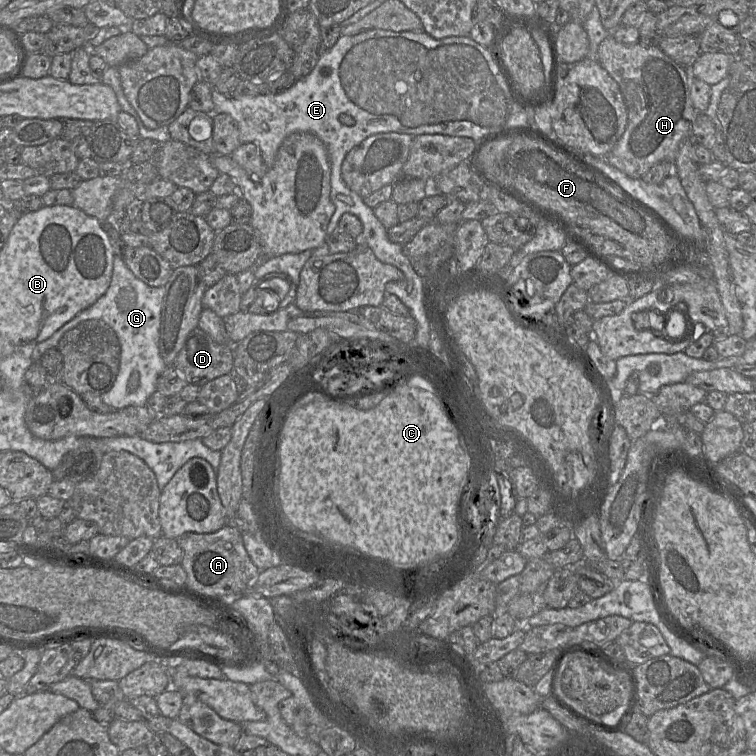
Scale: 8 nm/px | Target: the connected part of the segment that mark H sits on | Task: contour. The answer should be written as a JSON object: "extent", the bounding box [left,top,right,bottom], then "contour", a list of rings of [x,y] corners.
{"extent":[598,34,698,178],"contour":[[[610,34],[600,43],[599,48],[598,48],[598,61],[601,64],[601,66],[609,73],[609,75],[619,85],[620,91],[623,95],[625,104],[627,106],[627,115],[628,115],[627,126],[623,135],[618,140],[614,148],[606,156],[608,163],[614,166],[615,168],[619,169],[620,171],[622,171],[623,173],[625,173],[627,176],[631,178],[641,178],[645,173],[649,171],[651,167],[653,167],[655,164],[659,162],[662,162],[662,161],[674,162],[681,144],[688,138],[692,137],[693,122],[698,114],[691,100],[689,72],[688,72],[688,70],[690,69],[686,69],[680,66],[679,64],[677,64],[670,57],[668,57],[660,49],[658,45],[644,45],[640,42],[634,45],[624,45],[622,43],[617,42],[612,34]]]}

